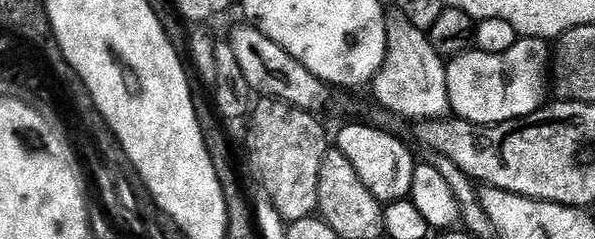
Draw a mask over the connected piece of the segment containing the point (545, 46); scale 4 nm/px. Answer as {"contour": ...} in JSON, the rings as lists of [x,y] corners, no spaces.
{"contour":[[[525,37],[519,38],[516,45],[512,45],[512,49],[508,49],[508,53],[484,53],[477,49],[471,49],[464,52],[463,55],[453,56],[446,63],[446,80],[448,81],[448,97],[450,98],[450,111],[453,112],[457,118],[467,119],[469,123],[479,123],[481,127],[488,127],[491,123],[507,123],[513,119],[523,119],[539,110],[547,102],[546,91],[548,95],[548,88],[552,83],[552,47],[545,39],[528,39]]]}

